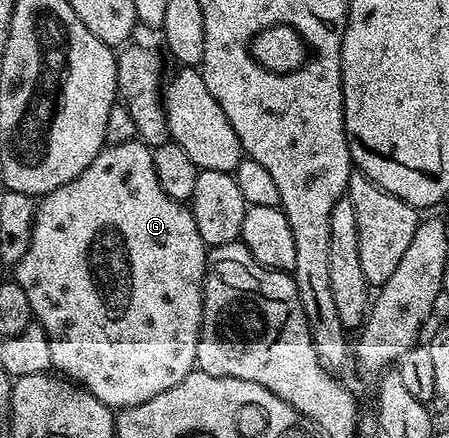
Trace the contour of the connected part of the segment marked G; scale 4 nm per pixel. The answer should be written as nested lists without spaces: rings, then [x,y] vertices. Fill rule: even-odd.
[[[141,141],[111,143],[84,173],[37,200],[28,253],[16,265],[16,282],[28,296],[34,319],[48,333],[54,367],[111,409],[135,407],[195,370],[207,254],[189,206],[160,189],[153,150]]]

